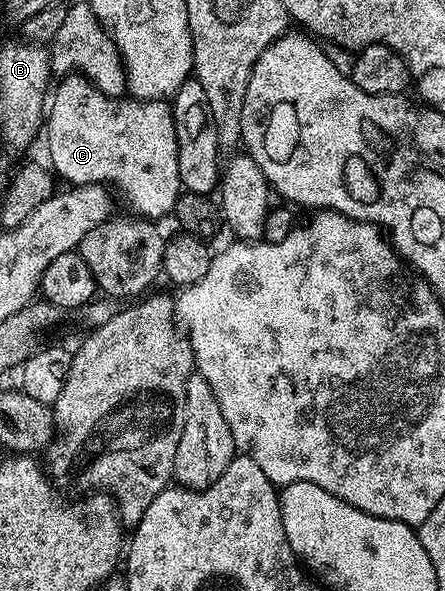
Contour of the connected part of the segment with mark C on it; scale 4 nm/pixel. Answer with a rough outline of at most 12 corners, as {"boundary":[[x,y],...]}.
{"boundary":[[55,83],[48,158],[72,186],[107,184],[133,215],[182,193],[164,100]]}

